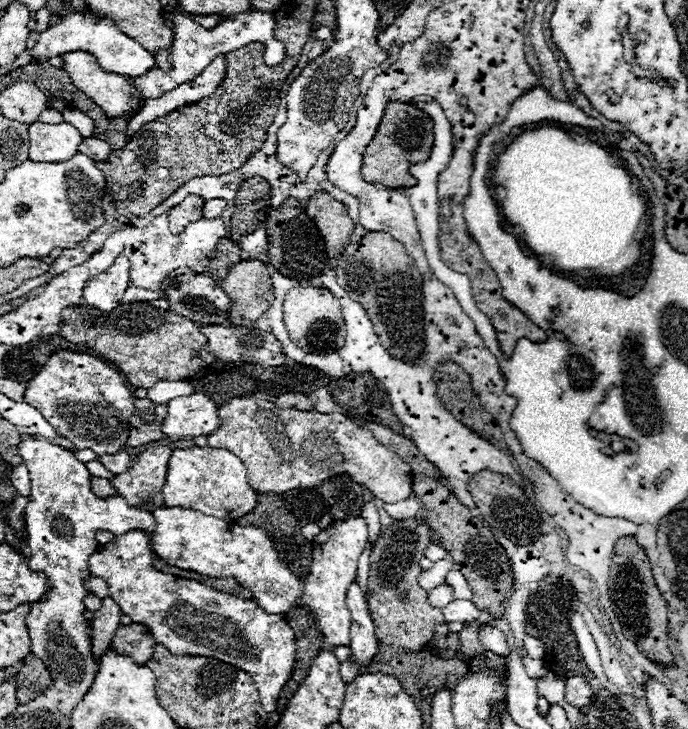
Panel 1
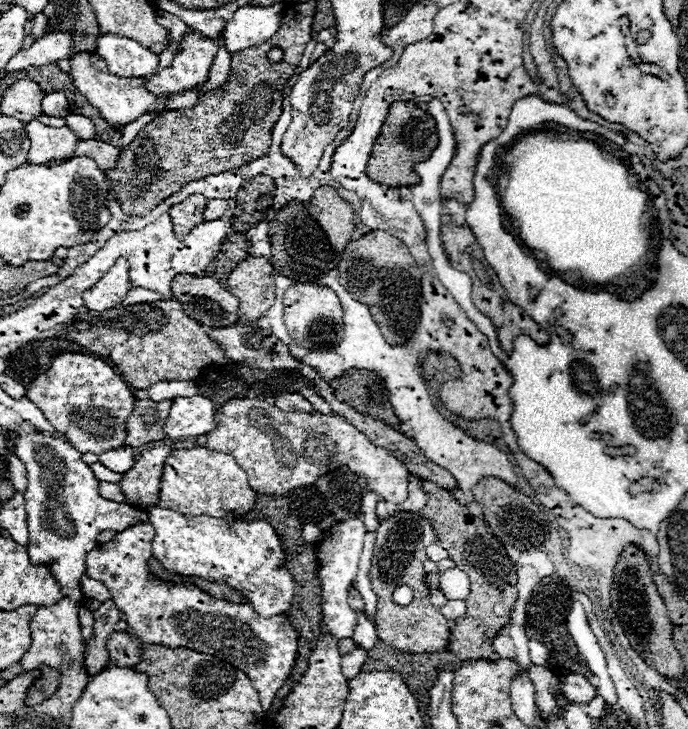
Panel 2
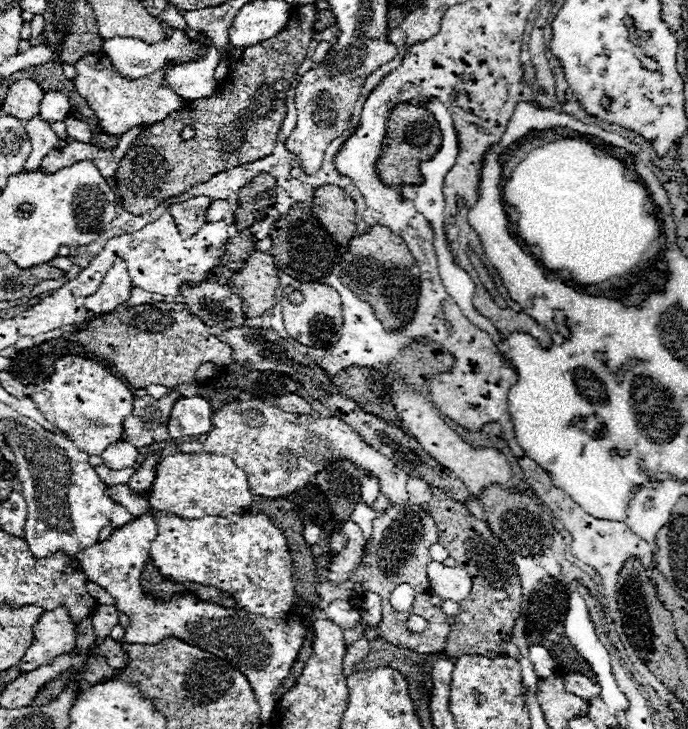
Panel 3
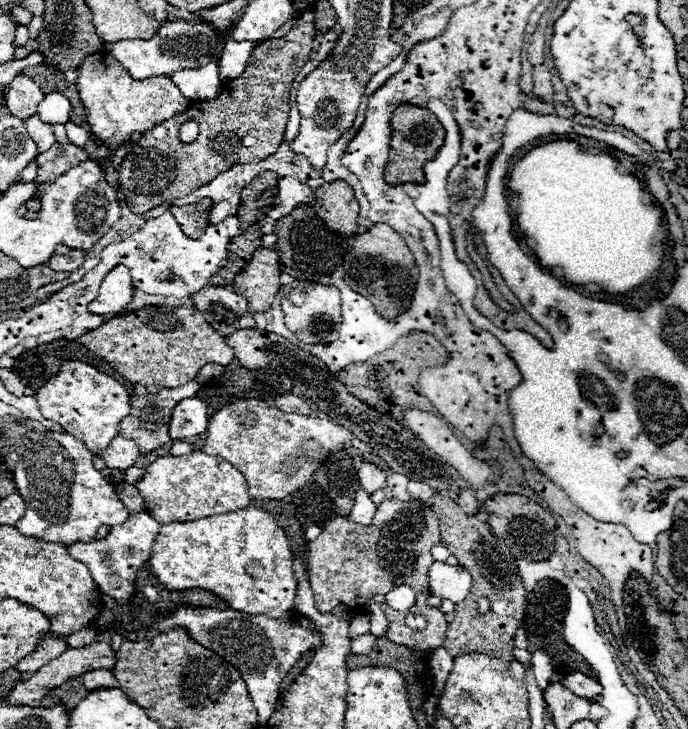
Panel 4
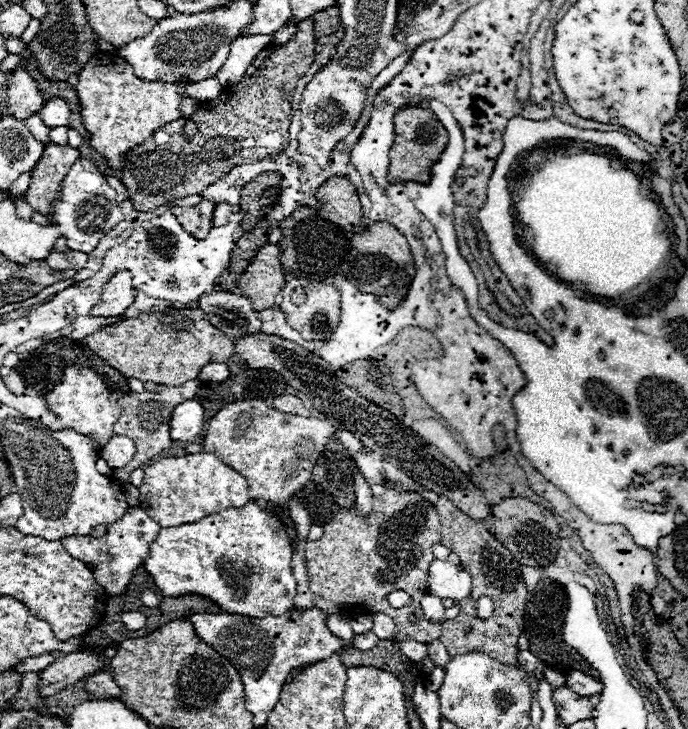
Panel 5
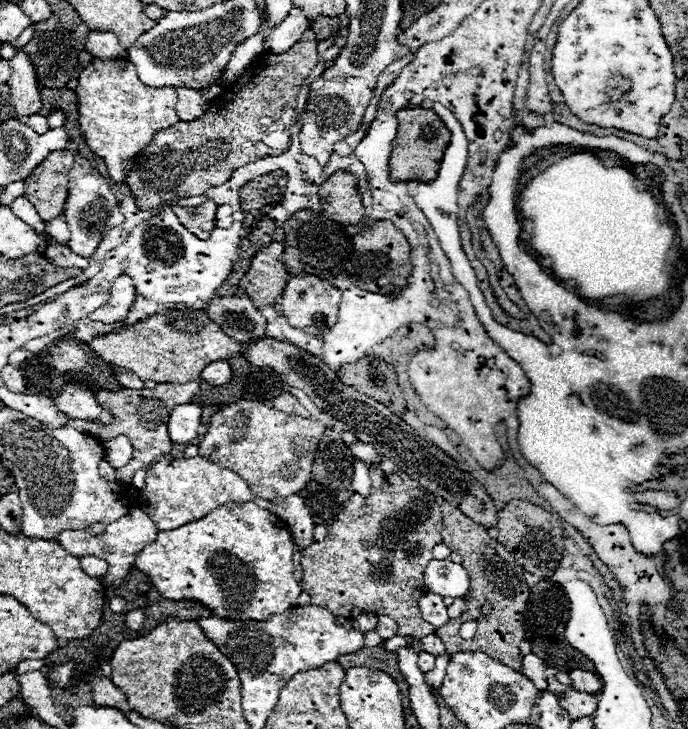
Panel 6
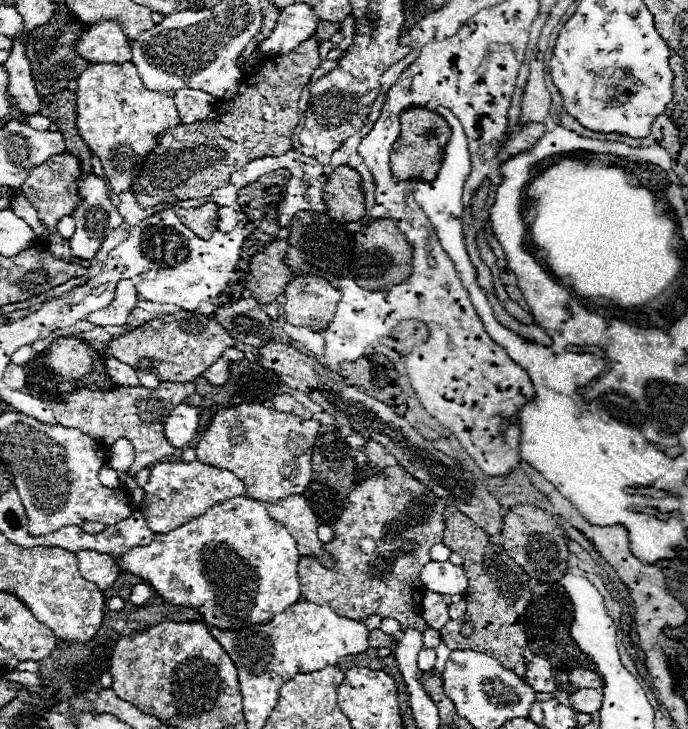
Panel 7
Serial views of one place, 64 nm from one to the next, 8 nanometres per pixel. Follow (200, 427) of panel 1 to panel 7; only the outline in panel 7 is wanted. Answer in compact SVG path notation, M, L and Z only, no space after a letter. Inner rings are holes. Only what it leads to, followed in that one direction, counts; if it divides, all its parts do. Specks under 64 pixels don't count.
M190 404L176 406L164 422L164 432L166 432L166 438L172 442L172 446L176 448L186 446L198 432L198 426L200 426L198 420L200 420L200 414L196 406L190 406Z

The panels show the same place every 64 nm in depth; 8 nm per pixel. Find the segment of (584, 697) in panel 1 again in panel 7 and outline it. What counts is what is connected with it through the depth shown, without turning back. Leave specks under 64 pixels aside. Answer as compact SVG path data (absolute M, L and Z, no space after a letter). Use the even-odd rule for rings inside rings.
M576 668L576 670L570 672L570 684L576 686L576 688L594 688L594 690L600 690L602 688L602 678L596 672Z

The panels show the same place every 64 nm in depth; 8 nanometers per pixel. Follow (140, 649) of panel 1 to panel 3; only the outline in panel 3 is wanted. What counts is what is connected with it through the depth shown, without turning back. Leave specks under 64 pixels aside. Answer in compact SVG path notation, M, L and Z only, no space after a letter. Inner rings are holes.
M106 638L106 640L98 646L98 650L104 654L106 662L108 662L112 668L116 668L116 670L120 670L122 666L128 664L128 654L126 654L126 650L124 650L124 642L116 642L116 640L112 640L112 638Z

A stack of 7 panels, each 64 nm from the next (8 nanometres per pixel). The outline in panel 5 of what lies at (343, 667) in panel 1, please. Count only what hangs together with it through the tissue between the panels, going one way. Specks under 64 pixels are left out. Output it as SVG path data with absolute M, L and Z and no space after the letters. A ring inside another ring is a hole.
M366 632L366 634L360 634L360 636L354 636L354 642L352 642L352 646L356 648L356 650L370 650L372 646L376 646L376 642L378 642L380 638L376 636L376 634L372 634L372 632Z

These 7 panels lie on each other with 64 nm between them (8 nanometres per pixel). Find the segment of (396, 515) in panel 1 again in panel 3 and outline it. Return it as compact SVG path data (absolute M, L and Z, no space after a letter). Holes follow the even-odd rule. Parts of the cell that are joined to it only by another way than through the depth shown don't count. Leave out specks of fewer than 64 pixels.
M410 478L408 480L408 504L416 504L416 506L424 506L430 500L430 486L418 478Z

